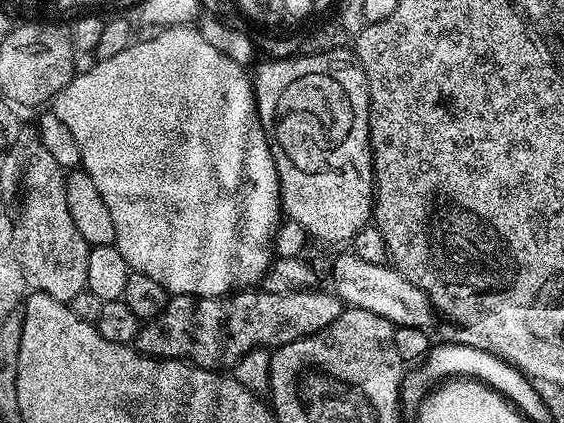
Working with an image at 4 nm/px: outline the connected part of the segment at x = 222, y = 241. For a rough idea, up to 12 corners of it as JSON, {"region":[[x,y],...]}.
{"region":[[164,27],[53,101],[132,272],[258,285],[281,223],[248,69]]}

